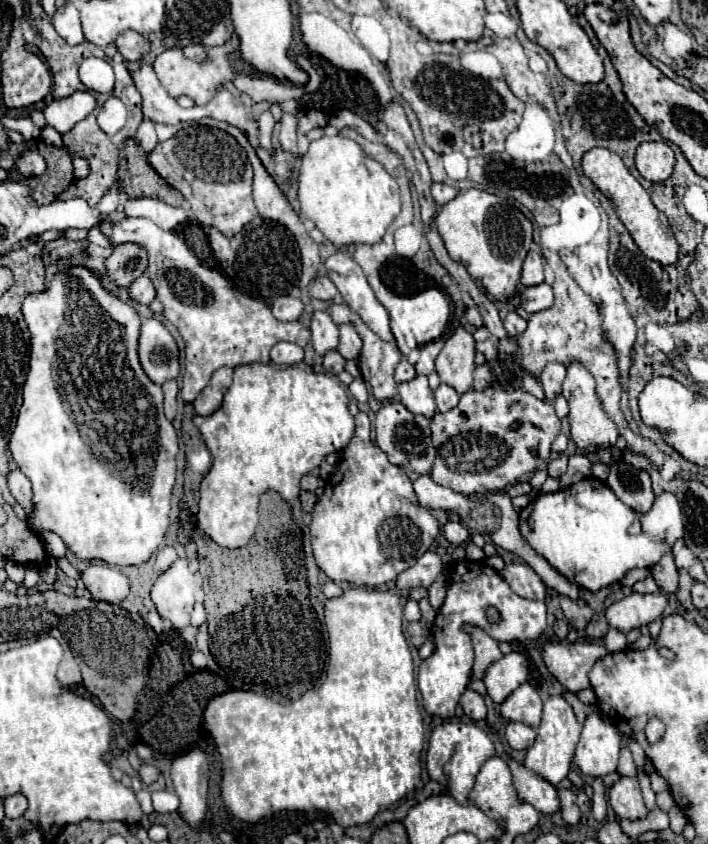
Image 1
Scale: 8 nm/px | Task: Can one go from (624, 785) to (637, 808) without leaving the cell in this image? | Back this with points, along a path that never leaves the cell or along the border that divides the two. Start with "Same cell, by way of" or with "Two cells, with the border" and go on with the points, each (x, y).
Same cell, by way of (628, 796)

